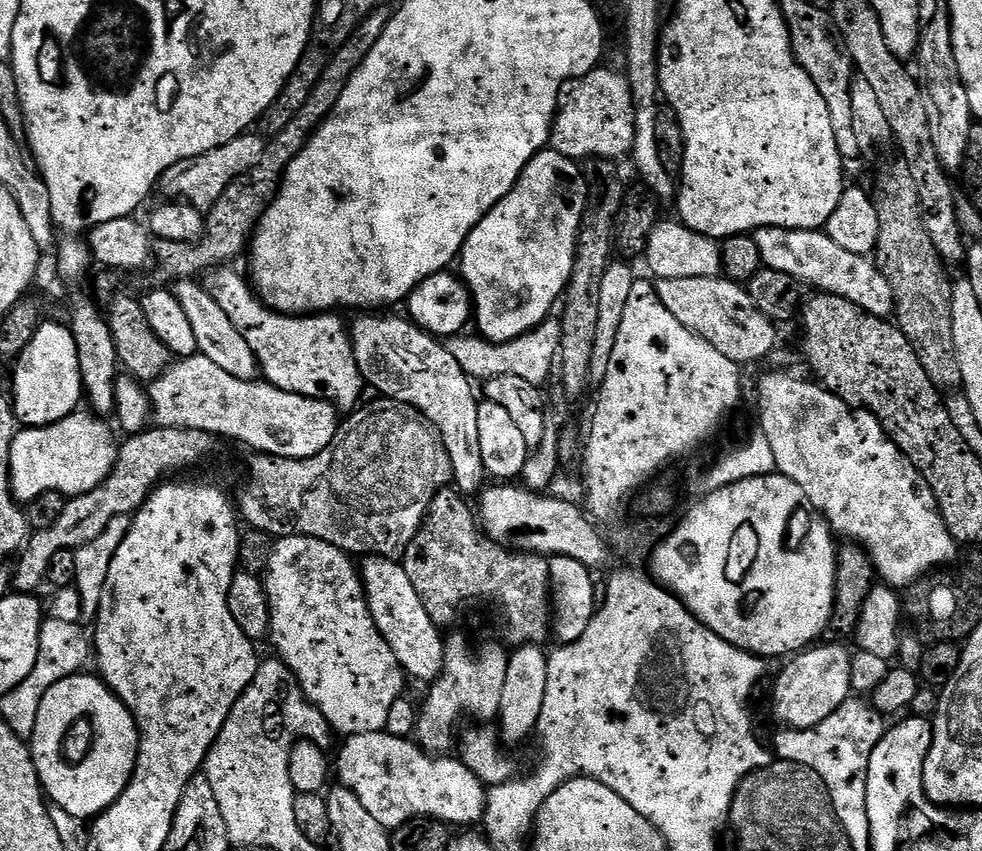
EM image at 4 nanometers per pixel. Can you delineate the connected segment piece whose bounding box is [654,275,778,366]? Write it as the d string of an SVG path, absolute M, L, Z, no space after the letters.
M723 275L710 278L666 278L656 280L654 287L662 306L698 338L710 342L718 354L726 354L735 364L747 366L755 360L771 357L776 344L777 325L750 302L747 287Z

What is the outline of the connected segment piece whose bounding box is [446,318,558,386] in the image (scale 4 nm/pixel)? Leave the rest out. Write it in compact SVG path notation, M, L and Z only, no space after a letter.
M555 319L542 321L537 328L514 338L505 344L491 344L479 335L461 334L447 341L446 347L450 354L462 366L462 370L473 381L483 382L490 378L498 378L506 374L514 374L518 378L526 378L526 382L540 386L548 375L553 375L554 361L558 356L558 324Z

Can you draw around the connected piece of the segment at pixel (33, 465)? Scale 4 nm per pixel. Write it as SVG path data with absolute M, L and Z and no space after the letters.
M77 410L45 428L25 427L17 431L10 446L8 475L17 501L31 502L47 492L60 492L66 498L81 496L106 480L116 465L118 440L112 437L111 430L100 420L103 419Z

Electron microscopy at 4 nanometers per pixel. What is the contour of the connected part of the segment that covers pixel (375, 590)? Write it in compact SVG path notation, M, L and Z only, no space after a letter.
M365 556L359 565L358 573L364 585L364 599L368 601L368 609L372 621L382 634L386 646L400 663L405 677L416 680L435 682L440 678L444 668L444 645L440 640L441 629L426 614L426 606L418 598L418 592L406 578L403 563L386 556Z

